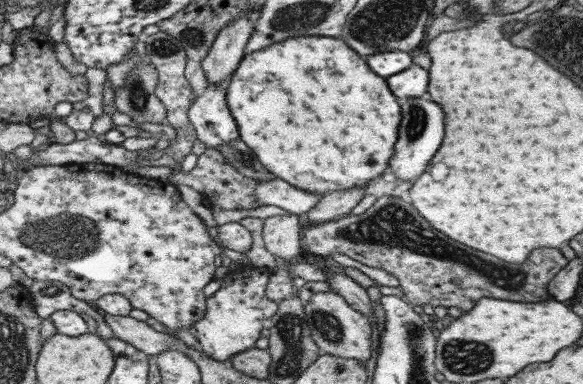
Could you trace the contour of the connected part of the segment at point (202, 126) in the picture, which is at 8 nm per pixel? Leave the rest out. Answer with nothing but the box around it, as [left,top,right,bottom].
[186,77,239,149]

